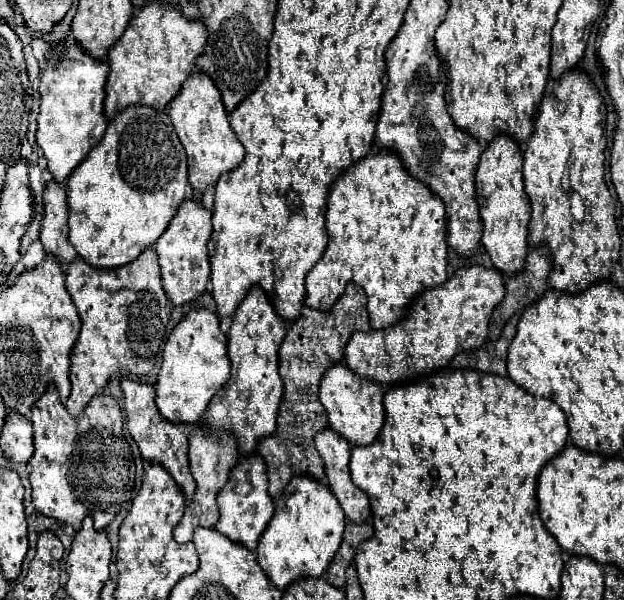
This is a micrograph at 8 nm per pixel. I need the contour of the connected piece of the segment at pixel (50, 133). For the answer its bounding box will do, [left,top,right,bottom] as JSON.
[37,36,107,184]

